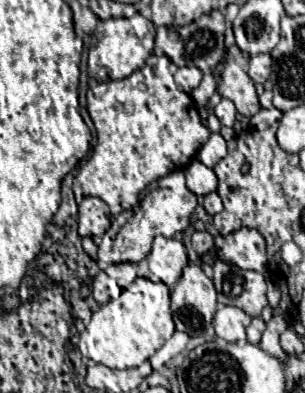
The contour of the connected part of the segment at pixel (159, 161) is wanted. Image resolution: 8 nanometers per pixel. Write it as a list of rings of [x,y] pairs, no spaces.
[[[152,55],[146,61],[146,67],[132,73],[132,77],[126,77],[124,81],[96,83],[88,89],[88,113],[94,121],[98,139],[96,147],[92,149],[92,157],[84,167],[80,167],[78,175],[74,177],[72,191],[78,203],[82,197],[98,197],[110,207],[112,215],[134,209],[140,201],[140,193],[148,183],[158,181],[176,169],[184,169],[192,161],[196,151],[206,143],[210,129],[202,125],[192,97],[180,91],[174,83],[176,69],[178,67],[166,55]]]

